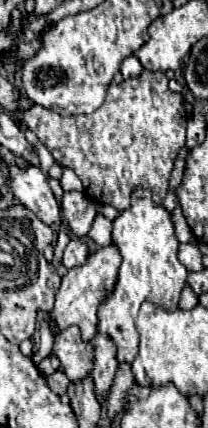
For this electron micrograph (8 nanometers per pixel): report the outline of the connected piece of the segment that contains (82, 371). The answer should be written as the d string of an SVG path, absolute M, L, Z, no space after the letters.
M77 325L63 329L55 335L53 355L61 361L61 367L71 383L81 383L87 375L93 373L95 353L91 341L81 339Z

